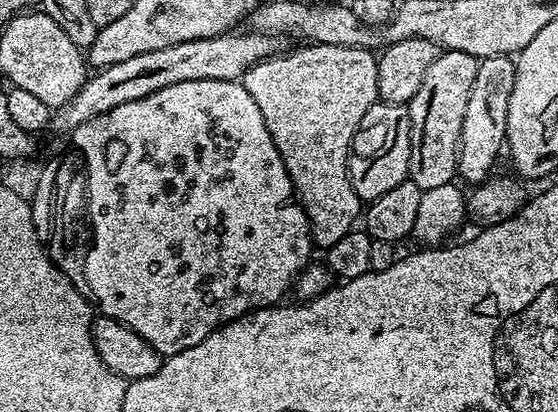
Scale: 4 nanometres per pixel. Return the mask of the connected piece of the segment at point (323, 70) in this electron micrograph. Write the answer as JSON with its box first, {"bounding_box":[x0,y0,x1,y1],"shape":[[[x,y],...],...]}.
{"bounding_box":[242,43,378,250],"shape":[[[305,43],[304,48],[271,56],[258,62],[242,78],[250,98],[254,98],[262,118],[266,118],[266,130],[282,154],[282,162],[290,174],[292,191],[308,216],[312,228],[312,242],[317,249],[326,250],[339,242],[357,227],[362,216],[362,201],[350,182],[348,155],[352,153],[352,139],[360,129],[362,118],[370,106],[378,102],[377,57],[367,48],[350,46],[326,46]]]}

